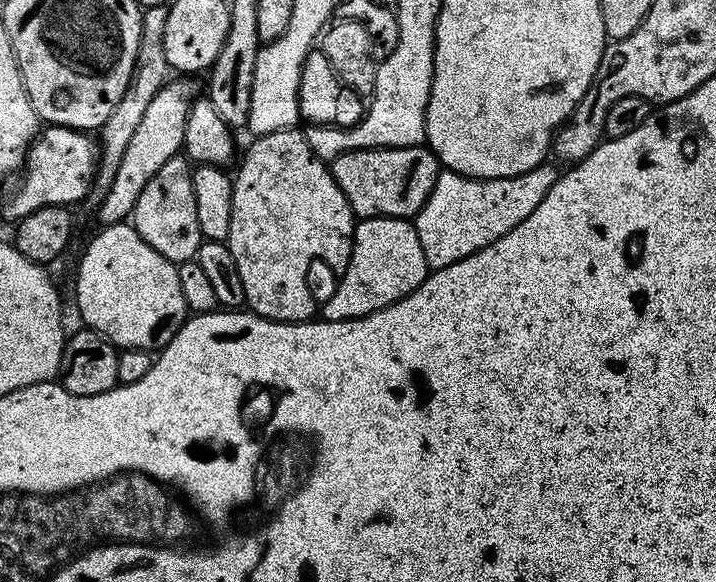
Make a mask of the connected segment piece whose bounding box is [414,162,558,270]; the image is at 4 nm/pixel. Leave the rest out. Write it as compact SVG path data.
M545 162L521 176L493 180L479 180L441 170L438 182L434 182L434 190L430 190L430 198L426 198L422 210L414 217L418 242L422 242L422 254L426 254L429 269L462 262L462 258L470 258L470 254L482 250L482 246L498 242L502 234L510 234L510 230L514 230L514 226L523 222L537 208L538 202L546 198L550 186L554 186L558 168L551 163Z

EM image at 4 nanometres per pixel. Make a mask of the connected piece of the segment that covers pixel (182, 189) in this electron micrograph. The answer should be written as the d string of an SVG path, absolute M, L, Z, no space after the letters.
M187 155L171 156L146 182L146 190L138 194L138 202L134 206L130 223L141 238L150 245L162 258L177 266L185 264L187 260L195 260L196 251L202 239L198 226L198 209L194 203L194 186L192 185L193 165Z

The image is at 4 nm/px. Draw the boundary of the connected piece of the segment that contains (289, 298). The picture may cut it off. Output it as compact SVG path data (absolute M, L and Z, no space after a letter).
M295 127L283 128L255 137L244 157L242 152L240 169L234 172L232 181L230 234L226 241L230 254L234 254L234 262L238 262L238 274L246 289L245 305L257 316L283 324L302 324L317 315L318 300L316 304L308 289L312 260L329 264L333 273L344 272L350 262L352 235L358 223L350 202L346 202L346 194L342 194L338 182L334 182L329 165L309 146L307 135L296 131Z

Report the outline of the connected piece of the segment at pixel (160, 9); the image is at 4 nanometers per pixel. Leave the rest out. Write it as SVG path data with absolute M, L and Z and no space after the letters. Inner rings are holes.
M152 4L142 11L142 34L138 38L138 54L134 58L134 70L130 74L130 82L126 86L126 94L122 94L122 102L114 106L110 118L98 130L98 159L96 161L95 187L106 190L114 176L118 174L118 166L122 162L122 154L126 154L126 146L130 146L130 138L134 135L134 129L142 117L146 115L146 109L154 99L154 94L162 90L170 79L170 69L166 62L166 46L162 46L162 34L166 30L166 16L168 4Z

